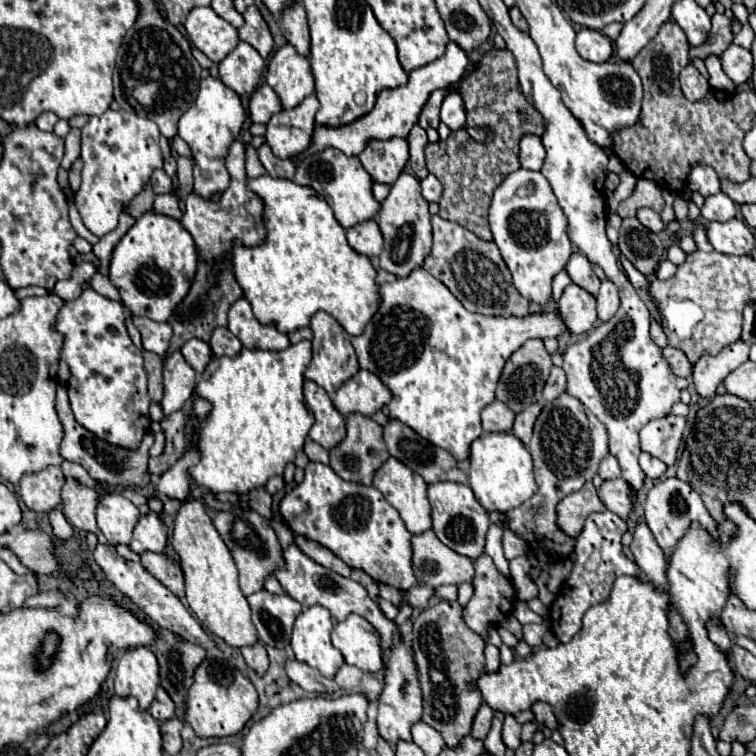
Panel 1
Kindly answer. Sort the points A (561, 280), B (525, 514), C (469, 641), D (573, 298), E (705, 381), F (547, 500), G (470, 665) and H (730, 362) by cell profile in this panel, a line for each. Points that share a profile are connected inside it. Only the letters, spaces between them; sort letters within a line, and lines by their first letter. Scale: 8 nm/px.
A
B F
C G
D
E H

